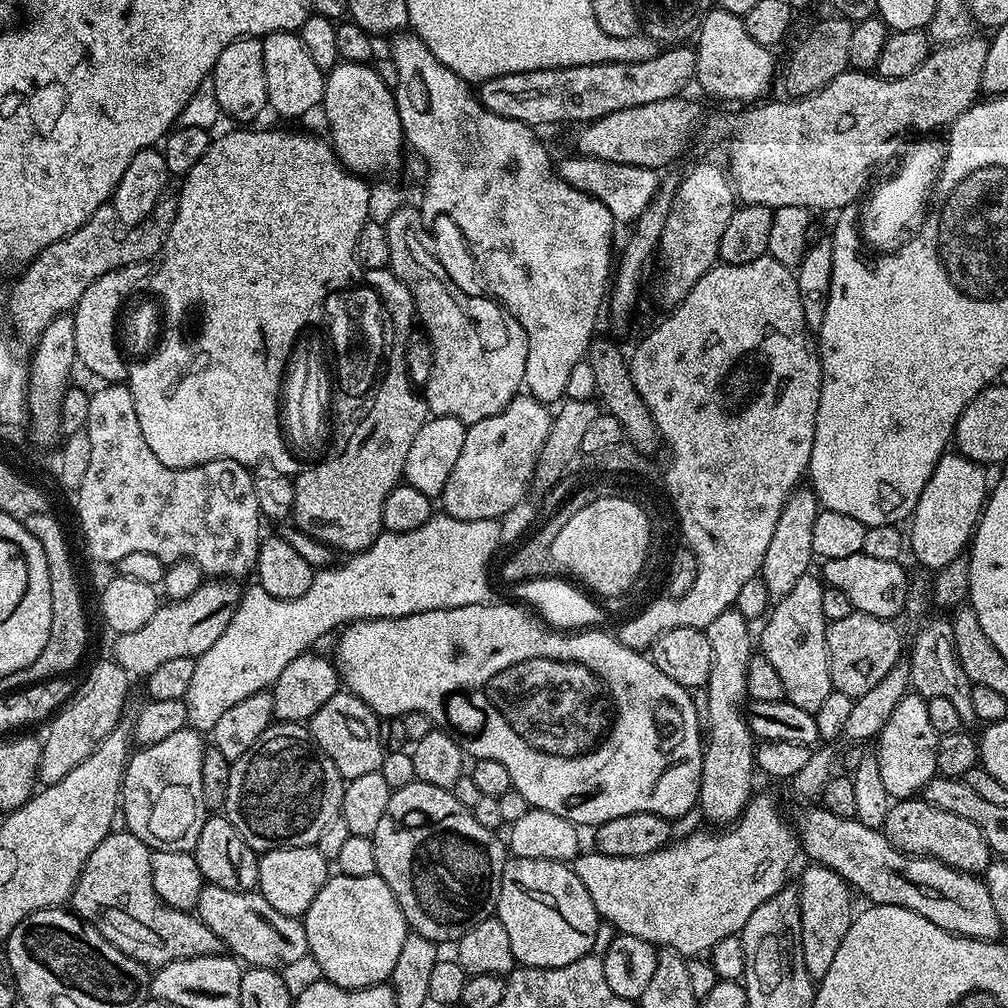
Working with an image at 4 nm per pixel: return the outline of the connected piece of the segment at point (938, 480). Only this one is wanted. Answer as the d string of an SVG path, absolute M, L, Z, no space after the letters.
M955 450L945 451L934 466L934 474L930 474L930 482L926 482L926 490L922 490L922 498L918 498L918 506L910 517L912 533L909 531L906 536L910 556L912 552L922 567L939 570L965 555L988 502L990 476L988 480L984 472L985 465L976 464Z

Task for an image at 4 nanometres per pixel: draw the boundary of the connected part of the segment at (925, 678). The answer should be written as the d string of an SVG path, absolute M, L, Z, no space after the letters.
M936 618L928 620L916 632L916 637L912 640L912 657L909 657L910 678L912 679L911 687L915 689L919 695L925 698L946 698L954 707L958 709L961 725L972 726L977 723L974 714L974 701L971 700L973 681L966 678L966 670L962 670L962 662L958 662L958 650L954 646L954 630L952 629L951 619Z

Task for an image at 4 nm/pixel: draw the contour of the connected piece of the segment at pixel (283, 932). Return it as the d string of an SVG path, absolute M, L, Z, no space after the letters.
M205 883L194 912L202 923L218 934L221 945L245 965L284 970L287 964L296 964L309 955L303 919L274 910L259 890L239 892Z

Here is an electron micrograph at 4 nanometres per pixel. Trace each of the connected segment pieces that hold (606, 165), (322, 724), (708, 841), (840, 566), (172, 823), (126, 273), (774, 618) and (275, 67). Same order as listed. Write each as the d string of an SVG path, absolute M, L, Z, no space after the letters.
M572 154L569 160L564 160L561 164L559 161L558 175L570 186L598 198L598 202L610 210L613 220L625 226L631 225L650 206L656 197L656 191L660 189L661 181L655 168L595 160L592 156L579 154Z
M341 690L307 721L306 728L315 744L324 751L326 758L330 758L330 762L334 762L338 774L347 782L361 774L380 771L385 753L380 737L380 721L381 717L370 706L366 706L362 698L353 692Z
M753 795L751 802L744 808L744 813L740 815L739 820L727 830L704 831L697 830L689 836L679 837L657 852L651 852L638 858L614 858L595 850L589 850L589 852L584 850L575 860L571 861L570 867L574 874L578 874L582 886L586 886L586 894L590 894L590 898L596 907L596 913L611 924L617 933L634 934L634 938L642 938L660 948L673 948L675 952L681 952L685 958L696 958L701 954L711 953L712 947L718 942L722 942L722 938L730 938L743 933L746 922L750 922L750 914L754 914L754 910L758 910L758 906L762 906L762 902L766 902L766 898L774 898L774 894L778 894L781 888L789 883L788 871L791 870L792 863L796 860L796 852L798 856L797 833L789 821L788 824L784 821L784 816L780 813L780 808L772 796Z
M859 552L850 554L850 558L823 561L822 580L827 587L842 590L842 594L850 598L855 611L874 614L874 618L895 621L896 615L908 604L908 572L902 565L900 560L885 562Z
M191 727L178 730L178 734L170 734L170 738L162 738L162 742L145 744L139 750L133 751L128 758L128 765L124 767L124 786L122 789L122 811L126 822L127 831L133 832L145 846L158 852L192 852L198 842L198 834L202 834L202 826L206 819L206 809L202 798L202 754L206 747L206 740L201 733Z
M131 264L130 266L122 266L118 270L110 270L106 274L102 274L102 278L98 278L98 282L90 285L90 290L86 290L82 294L82 298L77 302L74 309L74 342L76 343L76 359L79 367L85 368L88 372L93 372L104 384L122 384L128 379L128 361L125 353L122 351L121 345L118 343L118 332L116 336L116 315L121 315L122 309L125 307L128 298L128 288L132 288L132 280L136 280L136 276L141 278L146 275L149 265Z
M809 574L798 578L798 583L790 589L790 594L775 601L774 607L763 621L764 629L758 632L759 651L768 659L770 666L778 670L778 678L782 678L784 700L813 714L818 706L822 706L826 694L834 690L826 650L829 621L822 614L824 590L825 585L819 575Z
M272 32L262 39L262 66L266 66L266 94L268 108L280 116L304 116L321 107L324 102L324 77L326 72L318 68L296 32Z

